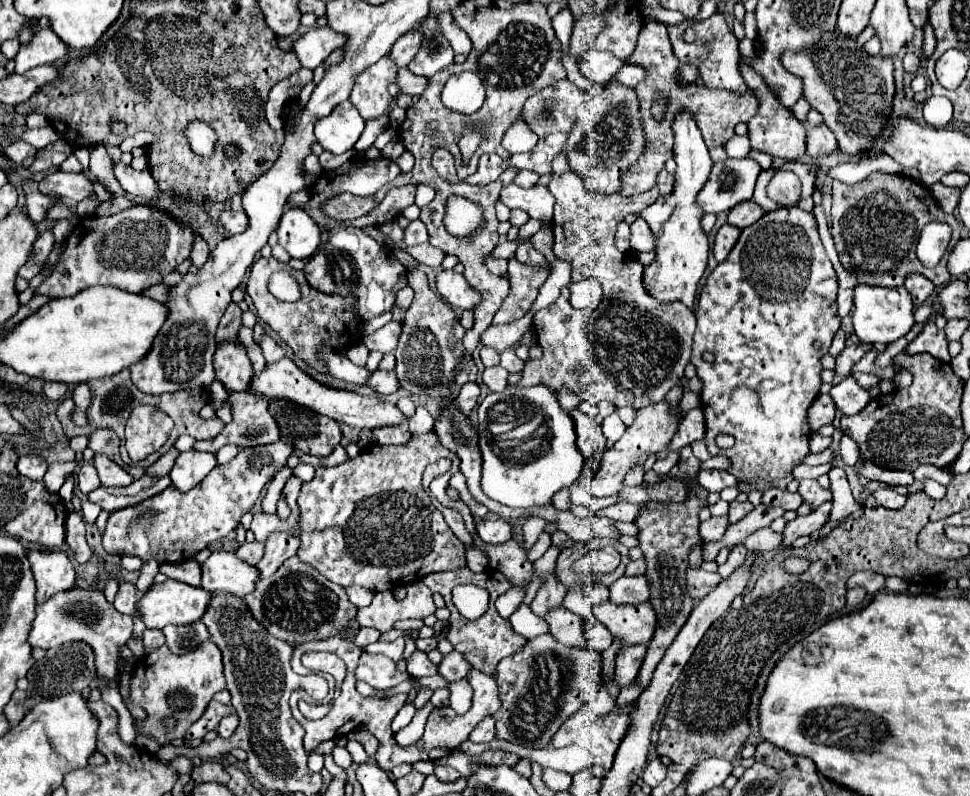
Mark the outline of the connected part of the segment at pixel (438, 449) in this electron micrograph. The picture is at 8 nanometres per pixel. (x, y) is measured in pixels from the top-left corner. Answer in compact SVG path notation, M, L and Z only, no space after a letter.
M434 431L412 439L414 441L410 441L408 445L398 447L370 445L356 459L330 469L316 469L316 477L302 485L298 497L298 505L302 511L298 557L318 569L326 579L342 587L360 585L376 593L376 587L394 591L396 587L404 587L406 583L420 581L428 575L428 571L450 571L466 565L464 545L446 525L442 513L432 507L428 495L422 489L422 471L430 461L436 461L440 457L458 457L456 453L440 445Z

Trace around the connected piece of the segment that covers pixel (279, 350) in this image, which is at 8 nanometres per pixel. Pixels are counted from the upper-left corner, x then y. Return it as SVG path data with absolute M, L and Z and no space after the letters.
M262 335L262 339L260 339L260 349L262 349L262 353L264 353L264 359L266 359L266 363L276 363L278 359L282 359L284 355L286 355L286 351L284 351L284 347L280 347L276 341L272 341L268 335Z

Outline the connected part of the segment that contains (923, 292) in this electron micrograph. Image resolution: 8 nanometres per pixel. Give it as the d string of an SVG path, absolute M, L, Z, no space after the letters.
M908 275L904 287L906 287L908 293L912 295L912 303L914 303L914 305L924 303L924 301L932 295L932 291L934 291L932 281L928 281L928 279L922 277L922 275Z

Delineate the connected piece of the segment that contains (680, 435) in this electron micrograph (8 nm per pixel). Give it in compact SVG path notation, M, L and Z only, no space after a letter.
M692 409L692 413L686 413L684 421L680 421L680 429L676 431L676 437L672 437L668 451L678 451L696 439L704 439L704 431L706 425L702 409Z

